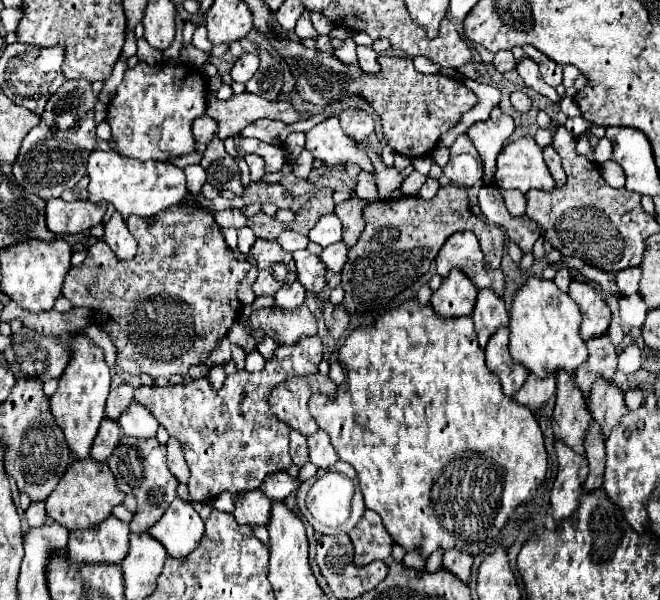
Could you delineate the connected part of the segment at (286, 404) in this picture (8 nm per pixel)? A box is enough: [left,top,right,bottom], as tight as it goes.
[269,374,337,436]

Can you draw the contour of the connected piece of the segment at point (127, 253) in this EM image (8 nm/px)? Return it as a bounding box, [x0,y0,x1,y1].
[103,212,137,260]

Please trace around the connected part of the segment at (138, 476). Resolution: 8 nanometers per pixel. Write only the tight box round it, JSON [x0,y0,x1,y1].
[107,436,177,534]

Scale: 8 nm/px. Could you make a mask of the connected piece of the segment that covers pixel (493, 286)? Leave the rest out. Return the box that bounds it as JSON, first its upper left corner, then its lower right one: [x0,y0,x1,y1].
[437,232,505,296]

